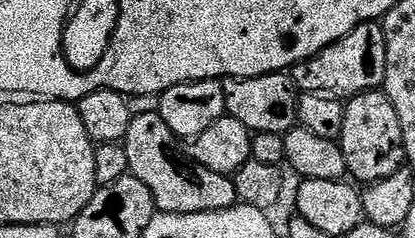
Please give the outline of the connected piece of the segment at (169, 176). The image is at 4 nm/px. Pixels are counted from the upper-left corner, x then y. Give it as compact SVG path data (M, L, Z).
M157 112L131 116L124 143L128 154L129 175L144 182L144 186L152 190L154 207L158 212L204 214L212 210L228 210L233 204L239 203L233 179L224 174L216 174L180 154L178 137L172 134L172 130L168 130L164 118L160 118Z

